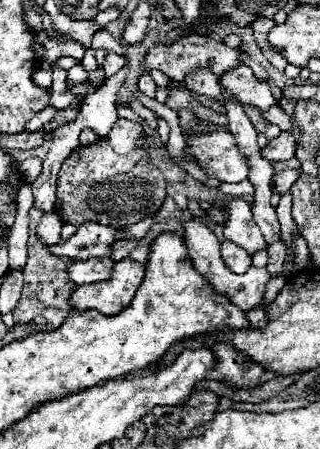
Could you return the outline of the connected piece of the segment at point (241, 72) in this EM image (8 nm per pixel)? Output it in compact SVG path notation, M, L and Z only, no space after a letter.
M239 64L231 72L227 72L227 76L221 76L219 86L223 92L231 92L239 102L251 104L259 110L267 110L277 104L269 90L269 84L259 82L253 76L251 68L245 64Z

